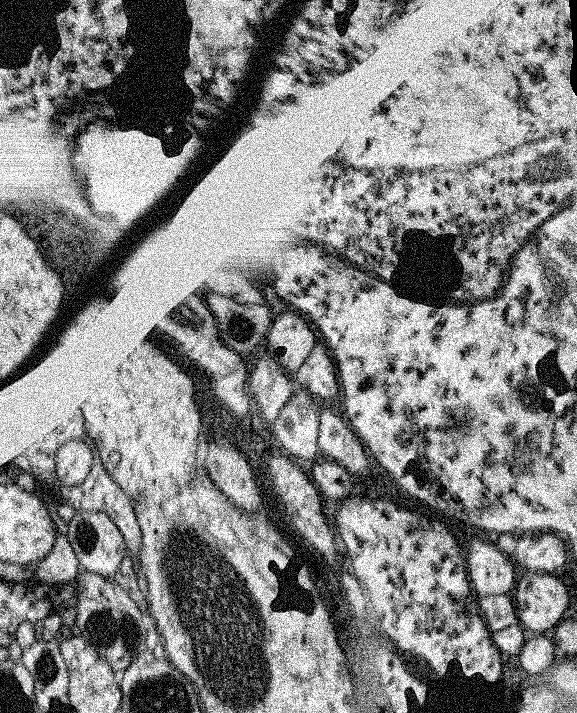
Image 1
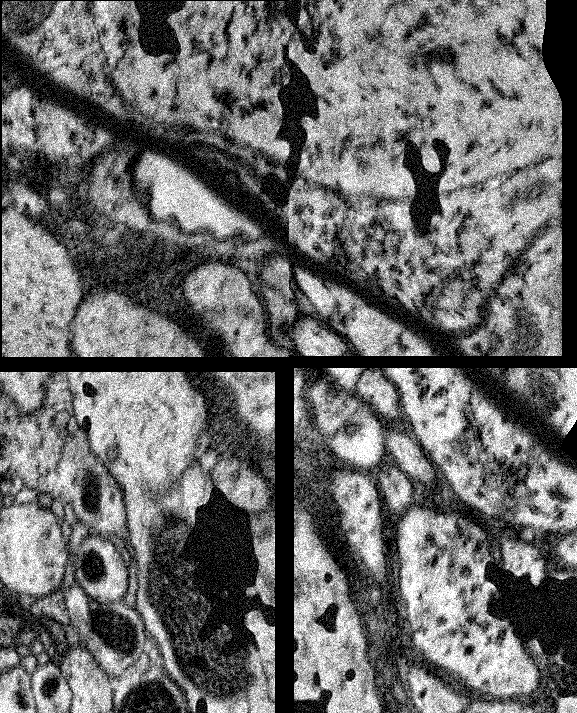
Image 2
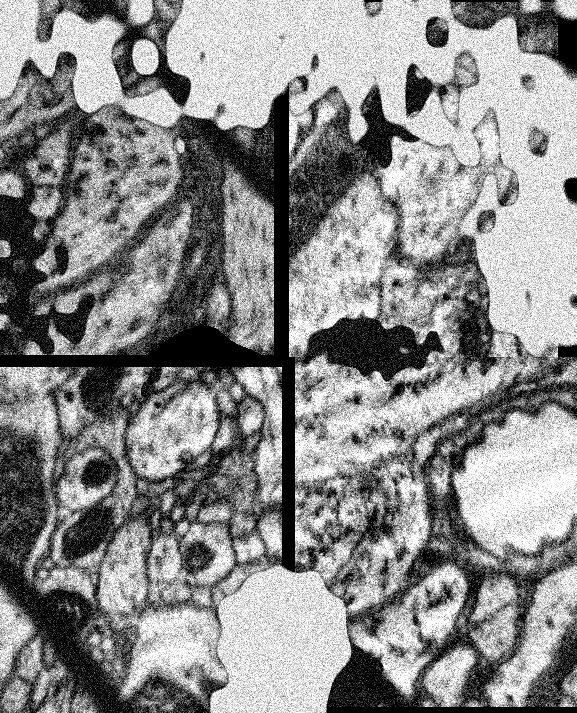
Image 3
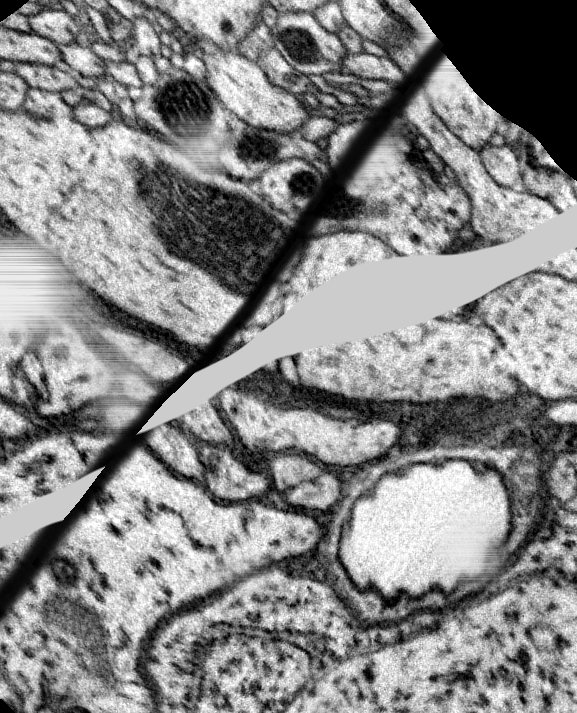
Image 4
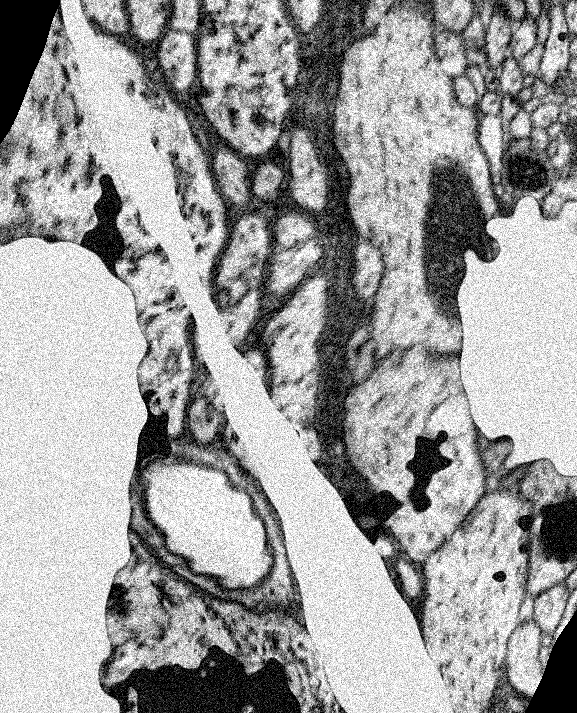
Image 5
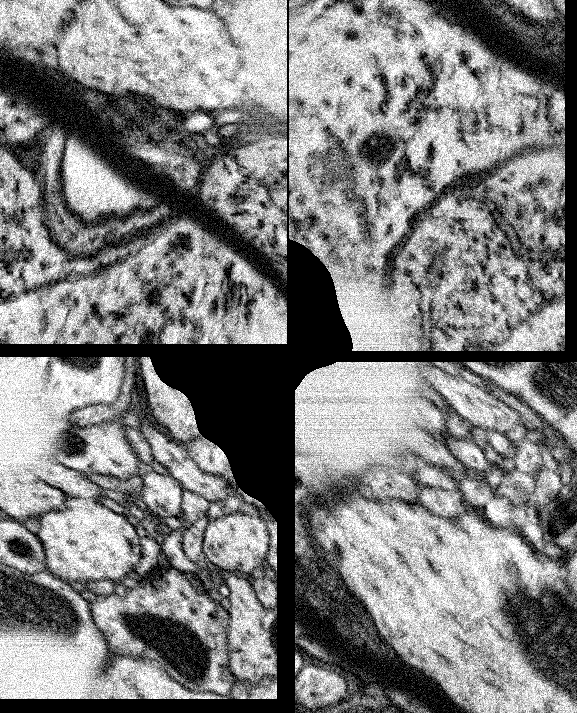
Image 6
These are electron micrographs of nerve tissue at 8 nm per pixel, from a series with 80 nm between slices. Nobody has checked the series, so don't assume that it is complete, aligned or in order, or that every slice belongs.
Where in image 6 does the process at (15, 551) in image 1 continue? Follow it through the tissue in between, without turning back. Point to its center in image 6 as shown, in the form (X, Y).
(86, 541)

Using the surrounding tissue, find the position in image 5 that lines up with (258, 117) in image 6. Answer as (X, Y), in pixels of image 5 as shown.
(411, 594)

